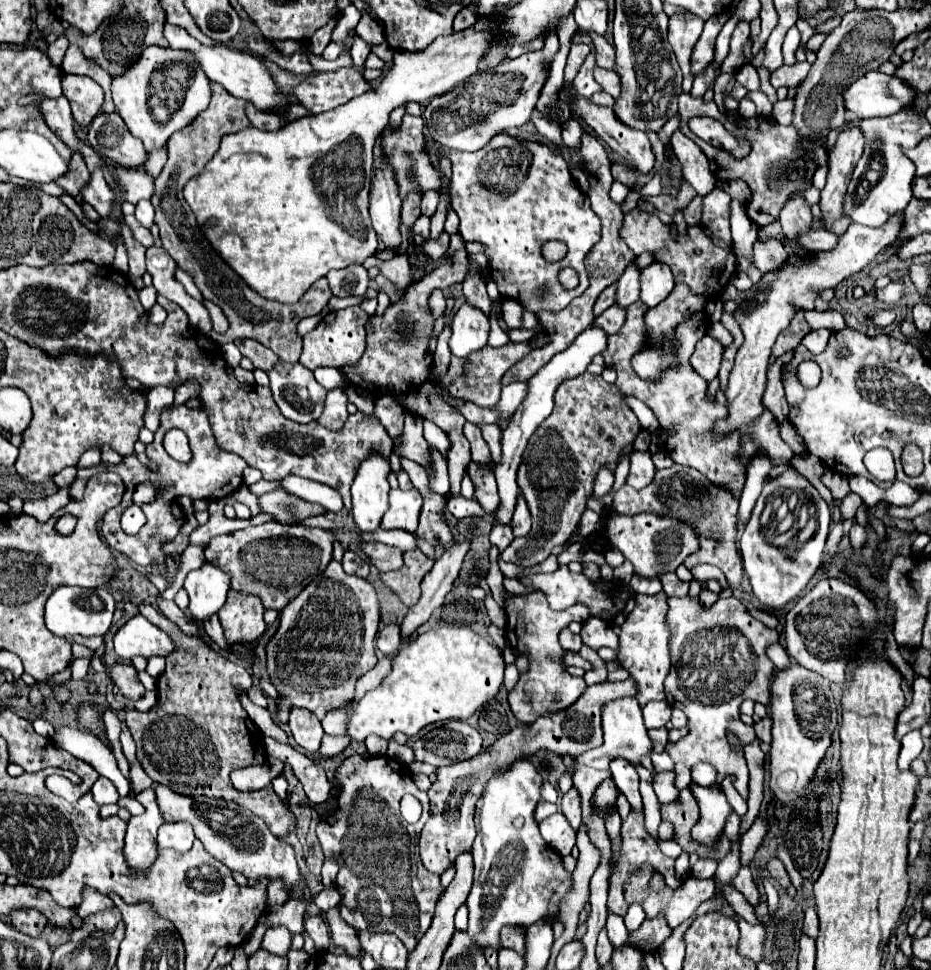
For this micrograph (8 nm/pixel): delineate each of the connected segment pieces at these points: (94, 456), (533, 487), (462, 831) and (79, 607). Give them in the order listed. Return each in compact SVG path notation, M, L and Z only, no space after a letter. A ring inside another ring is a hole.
M91 448L91 450L87 450L83 456L81 456L81 460L79 460L79 468L89 468L89 466L95 466L95 464L99 464L101 462L101 450L99 448Z
M583 372L581 376L563 382L557 388L553 412L549 414L549 418L541 422L541 426L529 438L529 444L523 452L523 462L517 472L517 484L533 516L531 534L527 534L527 538L515 538L501 552L501 560L513 562L517 566L533 566L543 562L555 546L561 546L575 530L587 506L587 498L593 494L593 482L597 478L597 472L601 468L615 470L619 454L627 446L633 446L639 432L641 432L641 424L633 414L633 410L625 404L625 394L615 384L607 384L601 376L589 372Z
M629 678L623 682L613 684L593 684L587 686L583 696L569 706L567 710L559 714L545 714L543 718L537 718L531 726L519 726L513 728L509 734L495 740L491 746L483 748L477 756L437 768L437 780L427 790L431 800L431 818L427 820L421 836L419 836L419 856L427 870L433 874L443 874L451 864L455 864L455 858L461 854L461 850L471 850L475 840L475 804L481 798L489 778L495 774L503 774L509 770L509 766L517 760L529 760L535 756L539 748L549 748L557 754L569 754L579 756L591 748L597 748L603 744L603 732L601 732L601 708L603 704L615 700L615 698L627 698L635 694L635 682Z
M59 586L45 604L45 624L53 634L67 640L71 640L73 636L103 636L111 626L113 612L115 600L103 586L93 590L79 586Z

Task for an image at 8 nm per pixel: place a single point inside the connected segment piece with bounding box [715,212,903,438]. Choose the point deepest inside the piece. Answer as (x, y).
(767, 307)

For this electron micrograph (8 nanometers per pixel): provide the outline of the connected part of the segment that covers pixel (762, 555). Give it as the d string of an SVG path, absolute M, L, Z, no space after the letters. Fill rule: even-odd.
M789 470L763 486L763 492L751 512L751 518L739 542L743 568L749 576L753 594L759 600L759 604L779 610L785 608L789 602L797 600L797 596L807 588L807 584L811 582L811 578L821 566L829 524L831 524L829 506L813 488L813 484L801 474ZM779 494L787 494L787 496L779 496ZM783 500L789 502L789 510L791 510L785 522L779 522L773 514L771 522L763 524L761 514L767 502L783 502Z

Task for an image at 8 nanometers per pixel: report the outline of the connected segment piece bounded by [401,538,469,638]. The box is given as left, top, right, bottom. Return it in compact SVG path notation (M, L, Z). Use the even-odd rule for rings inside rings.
M469 538L465 542L457 542L443 552L441 558L435 560L433 570L421 582L421 600L409 610L401 624L401 636L409 638L421 624L425 624L435 608L443 604L443 598L453 588L459 578L461 564L469 552Z

